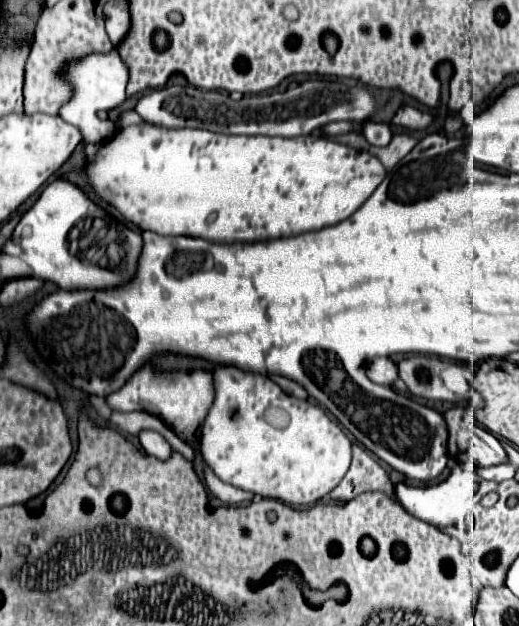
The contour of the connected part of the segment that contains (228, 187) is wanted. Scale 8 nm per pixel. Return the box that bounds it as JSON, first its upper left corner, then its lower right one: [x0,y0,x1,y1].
[86,124,386,242]

